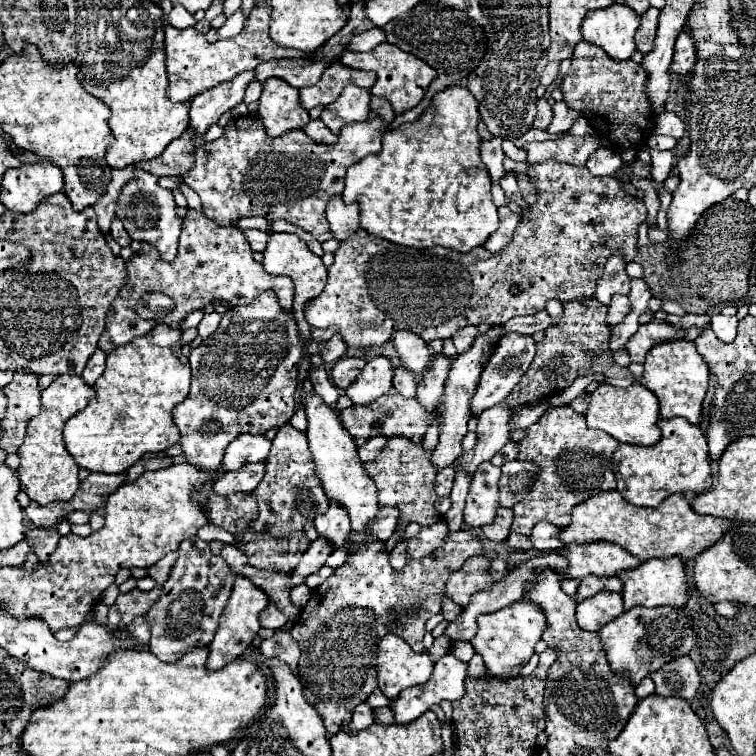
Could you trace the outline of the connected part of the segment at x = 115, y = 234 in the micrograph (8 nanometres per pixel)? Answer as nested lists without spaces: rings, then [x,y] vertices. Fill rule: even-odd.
[[[115,219],[113,225],[111,225],[111,237],[121,245],[121,247],[129,247],[131,245],[131,239],[127,235],[127,231],[121,227],[121,221]]]

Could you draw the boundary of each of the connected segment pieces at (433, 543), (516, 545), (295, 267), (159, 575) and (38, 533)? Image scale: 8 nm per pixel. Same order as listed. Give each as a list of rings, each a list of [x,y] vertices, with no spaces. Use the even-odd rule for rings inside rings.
[[[441,519],[439,523],[431,525],[427,529],[421,529],[419,535],[415,535],[407,541],[407,557],[423,559],[425,555],[433,553],[433,549],[437,549],[445,541],[447,533],[449,531],[445,531],[445,519]]]
[[[511,533],[511,535],[509,535],[507,545],[509,545],[509,547],[513,547],[513,549],[517,549],[517,551],[529,551],[529,549],[533,547],[533,543],[531,543],[531,539],[529,539],[529,537],[515,535],[515,533]]]
[[[273,233],[269,237],[269,243],[267,243],[267,249],[263,251],[263,255],[265,255],[263,267],[265,267],[267,273],[287,275],[287,277],[293,279],[293,283],[295,283],[294,318],[297,321],[301,338],[304,341],[312,339],[310,325],[304,317],[303,307],[305,307],[305,303],[309,299],[315,299],[323,291],[323,287],[327,283],[327,267],[323,265],[321,257],[317,257],[317,255],[311,253],[311,249],[307,247],[307,243],[303,239],[299,239],[297,235],[287,235],[287,233]]]
[[[175,553],[165,555],[161,561],[157,561],[153,567],[147,569],[147,571],[149,571],[149,577],[153,577],[153,579],[157,581],[157,585],[163,585],[163,583],[169,579],[171,567],[173,567],[175,561],[177,561],[177,555],[175,555]]]
[[[35,527],[35,529],[29,529],[25,531],[25,541],[29,543],[31,551],[41,559],[45,561],[57,547],[59,543],[59,531],[55,527],[51,529],[43,529],[43,527]]]

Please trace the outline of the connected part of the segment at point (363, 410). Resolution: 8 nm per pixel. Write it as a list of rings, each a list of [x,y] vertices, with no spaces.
[[[395,387],[389,389],[389,393],[381,395],[381,399],[377,399],[377,403],[373,403],[373,407],[349,407],[341,413],[341,421],[343,427],[347,429],[347,433],[351,437],[375,437],[375,435],[383,435],[383,437],[407,437],[413,443],[421,443],[427,427],[433,425],[435,421],[435,413],[427,411],[415,397],[413,399],[405,399]]]

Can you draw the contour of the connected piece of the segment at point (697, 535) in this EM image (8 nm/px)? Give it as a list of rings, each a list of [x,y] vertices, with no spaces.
[[[605,491],[573,507],[571,517],[573,517],[571,525],[561,529],[561,541],[565,545],[609,541],[629,551],[641,563],[651,557],[675,557],[675,555],[681,559],[695,559],[701,551],[717,543],[723,537],[723,533],[733,527],[729,519],[697,515],[687,503],[683,493],[667,497],[657,509],[647,509],[627,503],[619,491]]]

